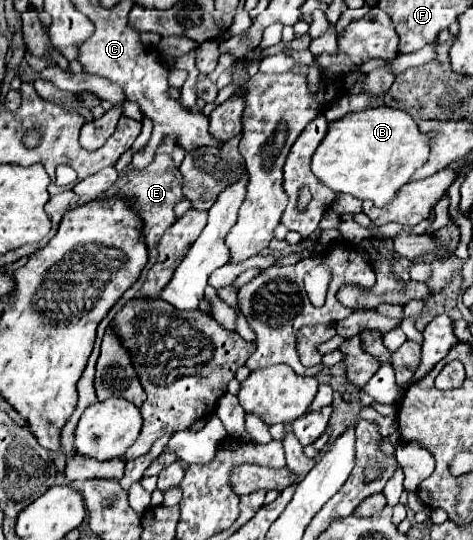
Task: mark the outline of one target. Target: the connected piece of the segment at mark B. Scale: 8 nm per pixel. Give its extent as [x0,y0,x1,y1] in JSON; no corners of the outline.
[311,105,435,207]

